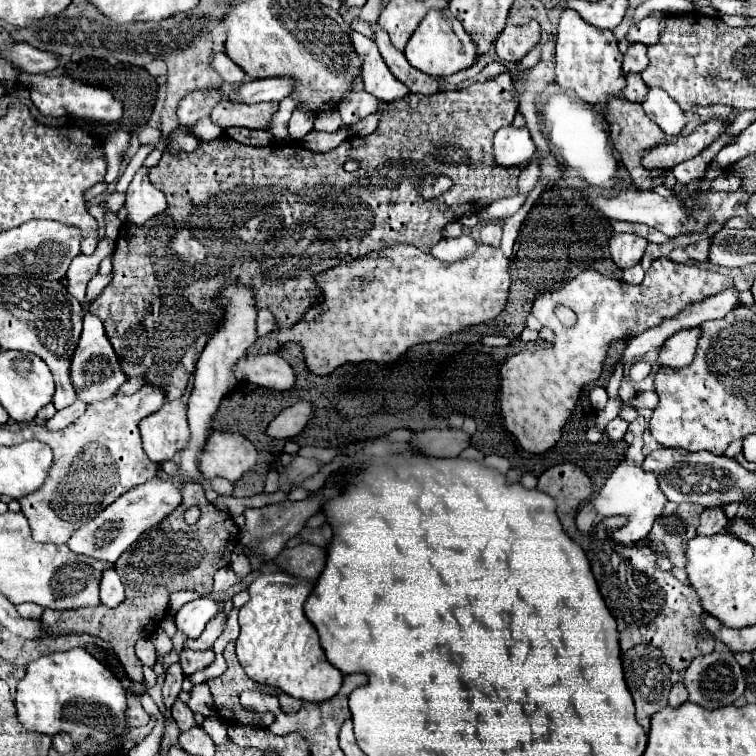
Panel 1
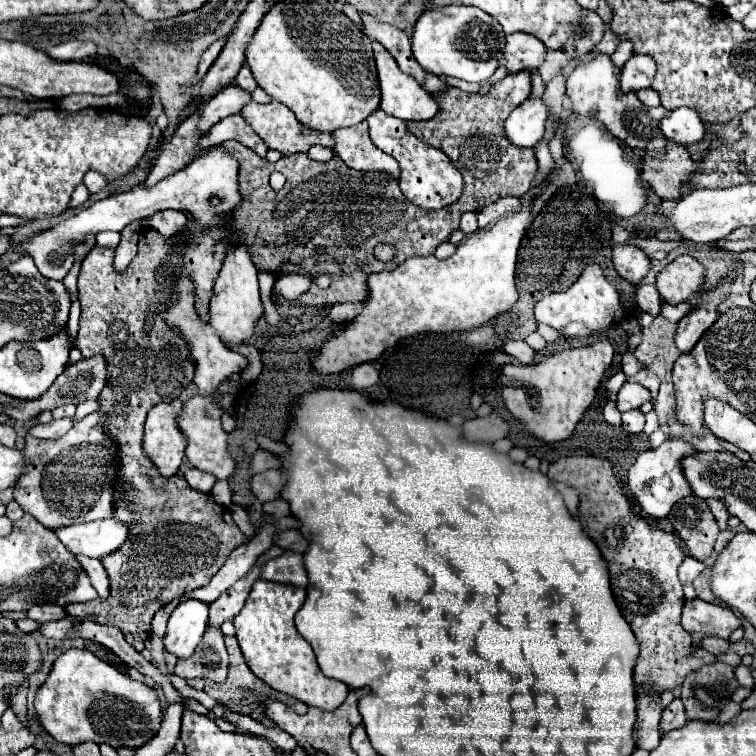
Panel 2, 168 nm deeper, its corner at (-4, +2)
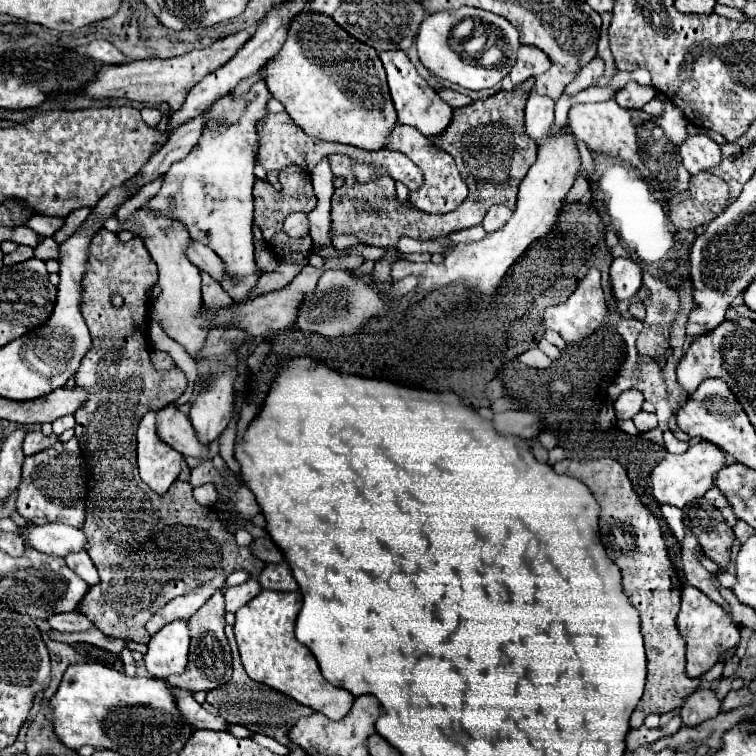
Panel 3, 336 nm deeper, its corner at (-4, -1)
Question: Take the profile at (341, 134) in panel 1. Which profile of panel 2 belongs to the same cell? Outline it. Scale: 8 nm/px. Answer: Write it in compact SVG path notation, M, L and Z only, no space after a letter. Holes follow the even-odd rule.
M316 145L316 147L312 147L312 149L308 151L308 157L314 159L314 161L330 161L330 159L334 157L334 151L332 151L332 149L324 149L322 145L320 145L320 147Z

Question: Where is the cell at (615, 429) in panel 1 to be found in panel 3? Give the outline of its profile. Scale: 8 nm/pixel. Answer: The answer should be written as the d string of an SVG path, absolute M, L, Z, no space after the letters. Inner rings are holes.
M638 412L634 418L634 424L636 424L636 428L640 430L640 432L648 432L648 430L652 430L652 428L656 428L658 426L658 418L656 418L656 414L650 414L650 412Z

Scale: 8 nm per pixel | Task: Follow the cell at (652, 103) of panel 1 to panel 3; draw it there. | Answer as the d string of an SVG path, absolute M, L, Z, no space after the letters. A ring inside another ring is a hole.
M698 130L694 136L688 136L688 140L680 146L680 156L686 170L694 176L716 168L722 160L720 146L710 140L702 130Z

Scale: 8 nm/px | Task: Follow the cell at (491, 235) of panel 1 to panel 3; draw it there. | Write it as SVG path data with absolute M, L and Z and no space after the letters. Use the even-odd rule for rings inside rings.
M492 206L490 212L486 214L482 226L486 232L494 232L496 228L502 228L502 224L512 216L512 210L506 206Z

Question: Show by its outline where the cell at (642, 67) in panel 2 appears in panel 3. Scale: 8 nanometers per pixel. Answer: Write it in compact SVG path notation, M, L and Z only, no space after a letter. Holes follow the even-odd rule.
M628 82L618 94L616 94L616 102L622 108L628 110L642 110L644 104L648 104L652 98L656 96L656 92L648 86L640 86L636 82Z

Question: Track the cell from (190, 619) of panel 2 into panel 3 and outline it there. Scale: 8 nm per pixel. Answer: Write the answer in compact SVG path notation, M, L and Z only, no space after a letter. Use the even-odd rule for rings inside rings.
M176 620L166 624L148 642L148 652L144 654L148 672L154 678L168 678L184 672L188 664L188 644L190 636L186 622Z

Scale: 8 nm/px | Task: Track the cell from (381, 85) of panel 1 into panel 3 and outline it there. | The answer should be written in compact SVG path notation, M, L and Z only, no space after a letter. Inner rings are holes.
M402 50L380 52L380 60L388 74L388 86L398 112L398 122L418 128L424 136L440 136L440 132L444 132L444 128L448 128L448 124L452 122L454 110L438 96L434 88L428 86L428 82L416 72L414 64L408 60L408 56Z

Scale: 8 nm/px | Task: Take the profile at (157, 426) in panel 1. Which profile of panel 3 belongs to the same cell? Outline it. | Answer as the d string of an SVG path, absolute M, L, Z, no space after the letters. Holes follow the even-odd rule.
M148 412L138 426L140 478L158 494L166 494L182 470L182 456L156 434L156 412Z

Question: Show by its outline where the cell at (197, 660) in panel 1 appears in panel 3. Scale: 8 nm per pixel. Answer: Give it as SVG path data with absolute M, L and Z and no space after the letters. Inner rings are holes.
M214 592L206 604L188 620L188 628L190 628L190 658L188 658L188 666L180 676L170 676L168 682L174 688L182 688L190 694L198 692L198 690L214 690L220 684L226 684L232 676L232 654L230 654L230 646L228 640L224 636L224 596L222 592Z

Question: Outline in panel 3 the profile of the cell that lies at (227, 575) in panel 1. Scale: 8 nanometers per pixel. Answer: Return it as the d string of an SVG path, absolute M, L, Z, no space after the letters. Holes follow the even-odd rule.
M286 562L266 564L258 576L258 582L264 590L282 590L282 592L296 592L298 590L298 584L292 578L292 572Z

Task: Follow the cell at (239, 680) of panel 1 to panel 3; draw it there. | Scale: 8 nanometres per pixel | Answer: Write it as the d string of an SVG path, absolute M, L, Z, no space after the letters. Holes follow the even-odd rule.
M226 624L225 633L228 636L229 645L232 646L232 658L234 658L234 674L232 678L228 680L228 684L224 684L222 688L214 688L208 692L208 698L206 702L212 704L214 708L218 708L220 716L230 722L230 724L240 724L240 726L246 726L248 730L252 732L258 732L258 734L264 734L264 736L270 736L282 744L290 744L290 738L288 738L288 732L290 728L304 716L310 716L314 714L312 708L292 700L290 696L282 694L282 692L276 692L264 684L258 684L256 680L248 678L242 662L240 662L240 654L238 645L235 640L233 626Z

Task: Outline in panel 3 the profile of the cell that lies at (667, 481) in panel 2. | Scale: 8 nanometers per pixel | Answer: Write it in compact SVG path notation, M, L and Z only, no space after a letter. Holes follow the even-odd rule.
M698 442L690 446L684 454L668 454L650 474L650 484L652 484L652 496L660 504L672 504L676 508L686 506L688 502L702 498L716 482L716 476L720 468L726 466L726 456L718 446L712 446L708 442Z

